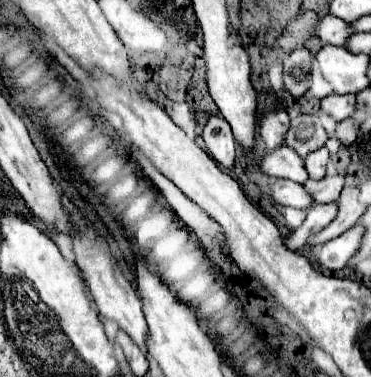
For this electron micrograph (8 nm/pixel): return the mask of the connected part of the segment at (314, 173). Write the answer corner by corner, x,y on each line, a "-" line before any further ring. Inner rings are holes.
319,148
317,152
311,152
307,158
305,158
305,168
307,168
307,174
309,178
313,180
321,180
325,176
325,166
329,162
329,152
327,148

